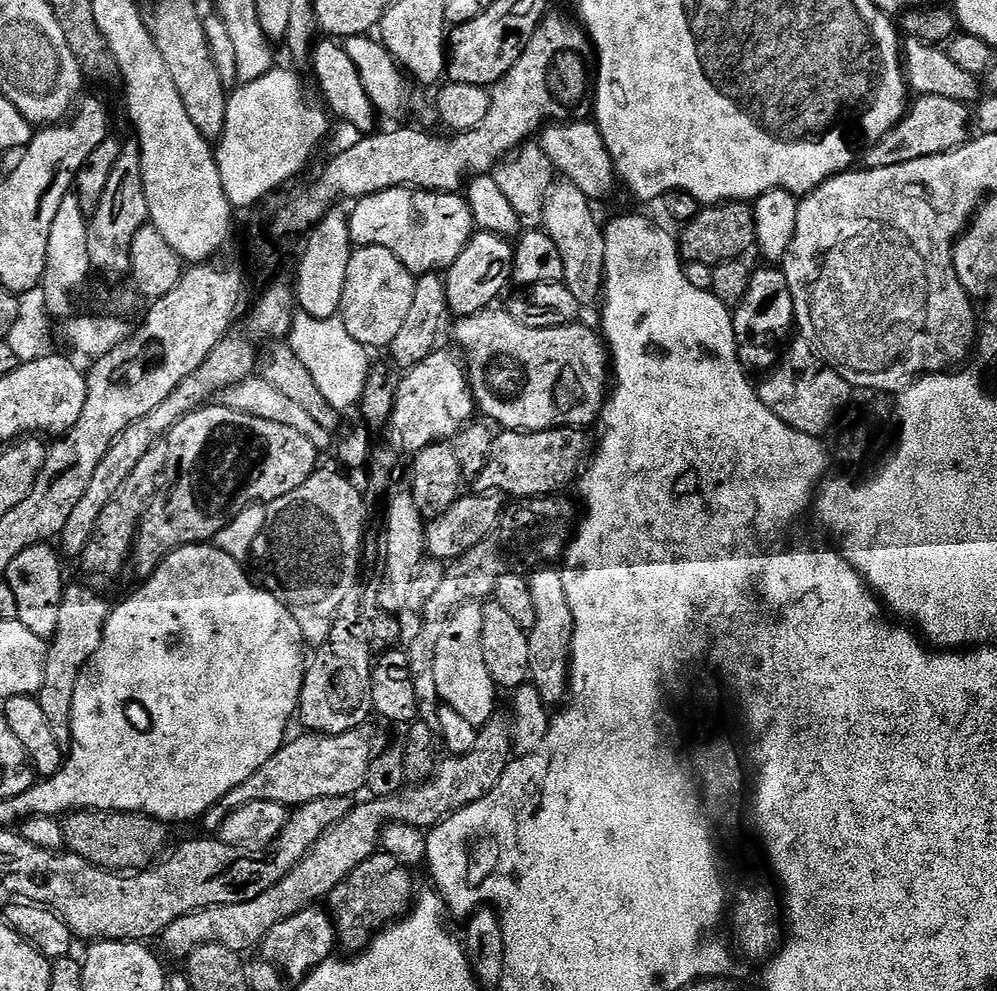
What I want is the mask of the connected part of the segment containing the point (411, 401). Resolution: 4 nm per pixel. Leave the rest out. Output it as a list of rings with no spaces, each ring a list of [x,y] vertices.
[[[434,351],[430,358],[418,362],[401,375],[396,401],[386,424],[393,449],[414,454],[431,444],[451,441],[473,419],[477,406],[468,386],[466,364],[453,352]]]

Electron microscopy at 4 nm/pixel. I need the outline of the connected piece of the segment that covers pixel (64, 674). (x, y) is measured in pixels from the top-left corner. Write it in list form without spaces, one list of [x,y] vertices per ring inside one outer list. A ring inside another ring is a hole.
[[[69,583],[64,589],[62,610],[58,610],[58,630],[52,635],[48,644],[46,658],[46,674],[44,684],[38,693],[42,711],[50,722],[50,730],[54,730],[54,738],[58,738],[58,746],[71,749],[72,743],[72,703],[74,702],[74,686],[78,682],[80,672],[88,664],[88,659],[98,650],[102,642],[104,624],[108,621],[110,604],[107,604],[92,588],[83,588],[80,584]]]

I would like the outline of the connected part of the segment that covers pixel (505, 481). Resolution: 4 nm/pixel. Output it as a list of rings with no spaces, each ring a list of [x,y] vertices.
[[[551,428],[541,432],[501,431],[493,439],[486,466],[475,477],[475,491],[503,494],[508,498],[535,498],[559,493],[559,488],[567,480],[577,479],[582,465],[589,459],[590,444],[588,448],[584,435],[579,428]]]

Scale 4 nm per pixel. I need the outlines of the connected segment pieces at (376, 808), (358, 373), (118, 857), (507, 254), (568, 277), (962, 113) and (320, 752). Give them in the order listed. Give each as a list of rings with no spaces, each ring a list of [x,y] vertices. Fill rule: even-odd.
[[[497,710],[493,712],[484,727],[477,731],[474,746],[470,747],[468,752],[449,755],[447,757],[449,760],[441,759],[435,767],[435,772],[425,782],[417,783],[411,789],[413,792],[403,790],[390,797],[368,798],[365,804],[357,803],[350,810],[350,814],[346,818],[342,818],[342,822],[338,822],[333,828],[326,830],[322,834],[322,838],[318,838],[318,842],[314,842],[314,846],[305,854],[302,862],[298,862],[298,866],[294,866],[294,870],[290,870],[290,874],[286,874],[282,878],[282,882],[270,886],[270,890],[266,890],[266,894],[258,894],[258,898],[250,898],[250,902],[218,904],[215,908],[201,908],[199,912],[192,912],[188,916],[178,918],[162,933],[165,950],[172,956],[186,958],[200,944],[225,944],[230,946],[230,950],[241,954],[247,953],[247,948],[255,949],[266,938],[266,934],[270,934],[270,930],[274,930],[274,926],[278,926],[280,920],[290,918],[302,911],[303,908],[313,907],[317,902],[323,901],[352,871],[358,866],[362,866],[362,862],[375,856],[380,848],[380,835],[384,833],[385,824],[409,824],[415,828],[431,830],[441,824],[447,816],[452,816],[458,810],[478,802],[478,798],[486,798],[486,794],[490,794],[494,790],[494,786],[498,786],[509,760],[513,759],[513,723],[511,711]]]
[[[301,310],[297,311],[296,317],[292,320],[290,343],[294,354],[302,358],[302,366],[310,370],[314,386],[322,390],[322,398],[326,398],[330,406],[347,410],[347,408],[355,409],[359,405],[368,381],[370,352],[364,345],[350,338],[350,330],[346,330],[343,320],[339,318],[323,320],[311,317]]]
[[[79,809],[63,821],[65,847],[98,868],[137,872],[150,868],[168,842],[167,827],[140,813]]]
[[[482,231],[473,235],[444,276],[448,311],[453,317],[473,316],[483,312],[489,306],[495,305],[492,303],[500,295],[505,295],[504,287],[512,280],[513,251],[513,245],[505,237]]]
[[[565,179],[553,183],[544,203],[543,231],[547,232],[548,237],[558,246],[558,254],[562,254],[562,282],[582,306],[588,306],[595,300],[597,303],[604,290],[604,230],[601,221],[596,221],[591,207],[593,208],[593,205],[588,196]]]
[[[917,95],[904,117],[874,147],[863,153],[863,167],[898,166],[902,162],[914,162],[914,158],[930,158],[934,154],[952,152],[968,143],[968,122],[970,126],[970,108],[967,103],[951,98]]]
[[[368,726],[355,728],[337,736],[300,734],[304,736],[297,740],[289,739],[278,750],[278,754],[270,758],[270,762],[265,762],[255,774],[250,774],[242,786],[234,786],[234,790],[230,790],[230,794],[226,794],[221,803],[212,807],[202,818],[202,824],[212,831],[209,833],[219,833],[229,811],[250,802],[278,802],[285,806],[299,806],[314,802],[314,798],[355,797],[356,791],[365,787],[367,771],[378,755],[376,736],[370,729]]]

